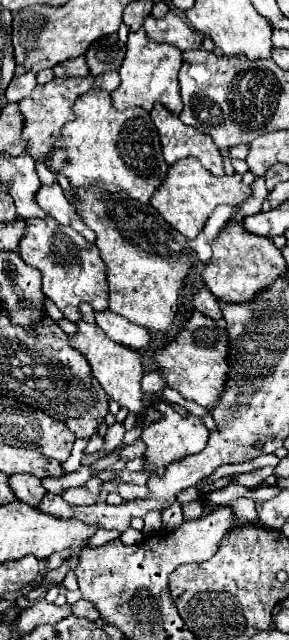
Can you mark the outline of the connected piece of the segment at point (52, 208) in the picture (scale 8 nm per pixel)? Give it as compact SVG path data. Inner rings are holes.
M60 184L54 186L42 186L36 194L36 200L44 212L48 212L52 218L56 218L60 224L66 224L80 232L88 242L96 242L96 234L82 222L82 218L76 214L76 208L64 198Z

